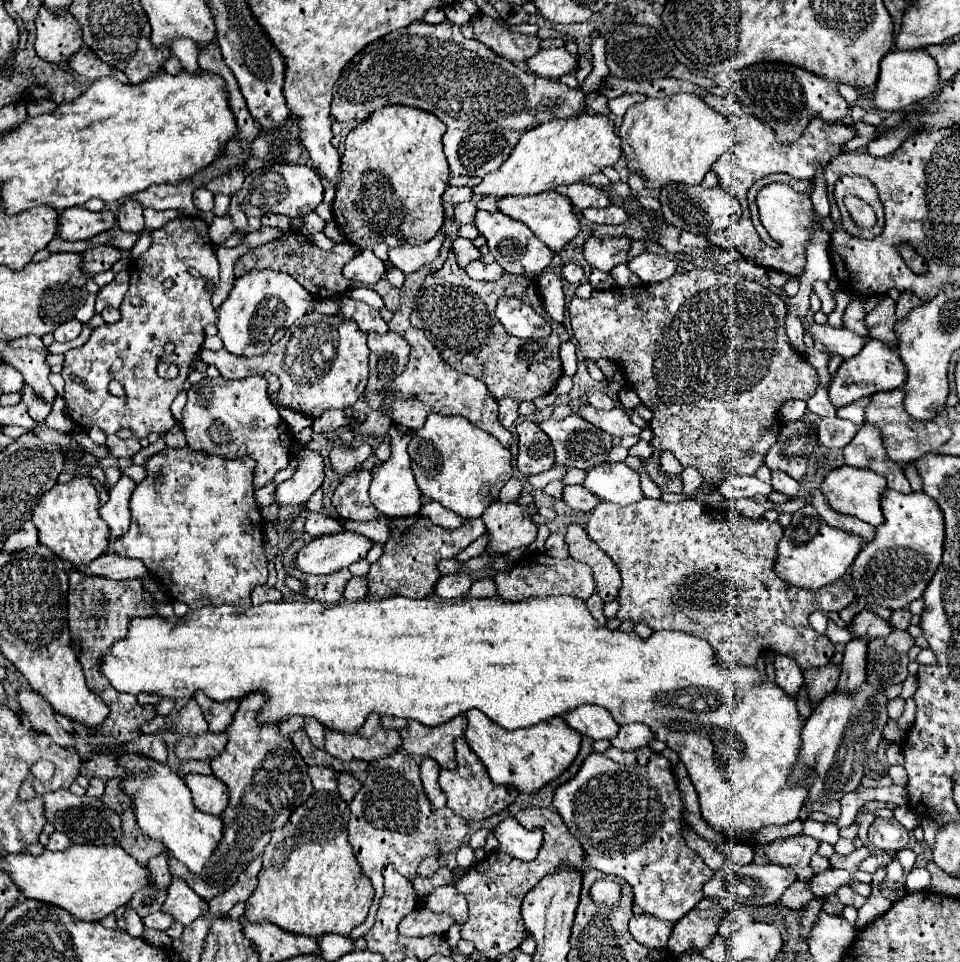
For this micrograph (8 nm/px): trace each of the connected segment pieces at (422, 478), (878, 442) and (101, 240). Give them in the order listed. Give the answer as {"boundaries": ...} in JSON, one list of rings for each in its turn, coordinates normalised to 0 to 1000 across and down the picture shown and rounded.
{"boundaries":[[[[445,432],[443,443],[430,447],[426,474],[439,511],[482,538],[499,538],[532,497],[532,470],[482,435]]],[[[899,439],[891,455],[878,466],[879,480],[885,484],[904,486],[924,497],[924,505],[934,511],[949,511],[949,505],[934,480],[928,480],[920,464],[920,453],[914,441]]],[[[118,235],[116,239],[97,245],[97,247],[95,247],[95,256],[116,254],[116,256],[120,256],[120,258],[124,258],[124,260],[134,260],[134,258],[143,252],[143,247],[147,247],[147,241],[145,241],[145,243],[141,243],[141,241],[134,243],[134,241],[124,239],[122,235]]]]}

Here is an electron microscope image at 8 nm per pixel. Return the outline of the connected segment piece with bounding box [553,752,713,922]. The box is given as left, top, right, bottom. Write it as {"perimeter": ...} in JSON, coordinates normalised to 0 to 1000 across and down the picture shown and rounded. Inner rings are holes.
{"perimeter":[[[680,782],[672,796],[651,796],[632,790],[628,784],[614,784],[601,805],[578,819],[576,838],[589,852],[595,869],[605,875],[614,900],[651,913],[657,919],[661,938],[670,944],[670,948],[689,956],[705,958],[732,936],[730,923],[743,906],[711,871],[711,865],[720,863],[720,857],[716,854],[707,811],[693,786]]]}

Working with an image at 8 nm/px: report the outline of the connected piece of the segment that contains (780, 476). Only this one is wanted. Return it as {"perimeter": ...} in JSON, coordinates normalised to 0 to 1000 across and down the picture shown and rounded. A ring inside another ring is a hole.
{"perimeter":[[[811,489],[803,491],[803,505],[805,505],[805,509],[816,511],[816,514],[820,514],[824,518],[832,516],[832,501],[826,499],[824,495],[820,495],[818,491],[811,491]]]}

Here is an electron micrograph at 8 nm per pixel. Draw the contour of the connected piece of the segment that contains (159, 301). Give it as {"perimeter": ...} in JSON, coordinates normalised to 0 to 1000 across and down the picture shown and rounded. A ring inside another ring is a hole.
{"perimeter":[[[191,225],[157,241],[157,247],[157,258],[134,279],[136,297],[124,318],[126,333],[97,341],[86,360],[70,364],[64,387],[68,393],[66,412],[70,430],[82,445],[105,445],[111,451],[111,464],[120,476],[136,476],[147,455],[153,455],[157,449],[174,449],[182,441],[176,422],[191,405],[197,378],[211,360],[211,339],[226,335],[220,308],[228,297],[228,270],[218,249],[218,235],[209,227]],[[197,281],[205,281],[205,285]],[[172,291],[178,291],[178,299],[172,297]],[[136,308],[145,308],[149,316],[139,318]],[[172,358],[180,358],[182,364],[174,368]],[[164,374],[184,378],[186,391],[180,395],[166,393],[161,385]],[[74,389],[80,389],[84,397],[76,397]],[[116,395],[130,401],[130,414],[114,407]],[[126,445],[136,447],[139,453],[132,457],[120,453]]]}

